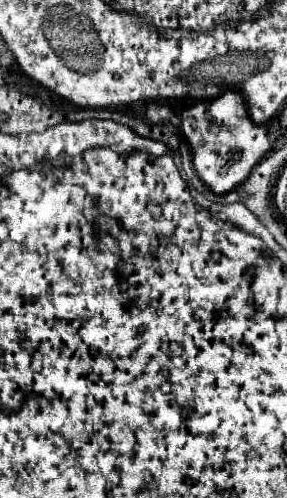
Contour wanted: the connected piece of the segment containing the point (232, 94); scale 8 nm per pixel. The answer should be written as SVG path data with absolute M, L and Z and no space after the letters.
M224 91L222 95L200 101L182 113L182 131L192 149L192 163L196 175L214 191L228 193L240 185L252 167L262 159L262 153L270 151L270 145L262 145L266 125L256 125L248 119L244 99L236 91Z

